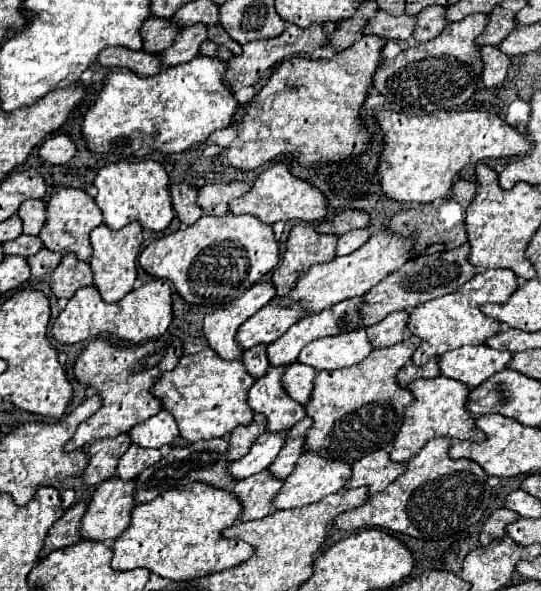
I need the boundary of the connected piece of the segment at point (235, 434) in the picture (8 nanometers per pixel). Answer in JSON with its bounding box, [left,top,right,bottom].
[229,414,265,462]

